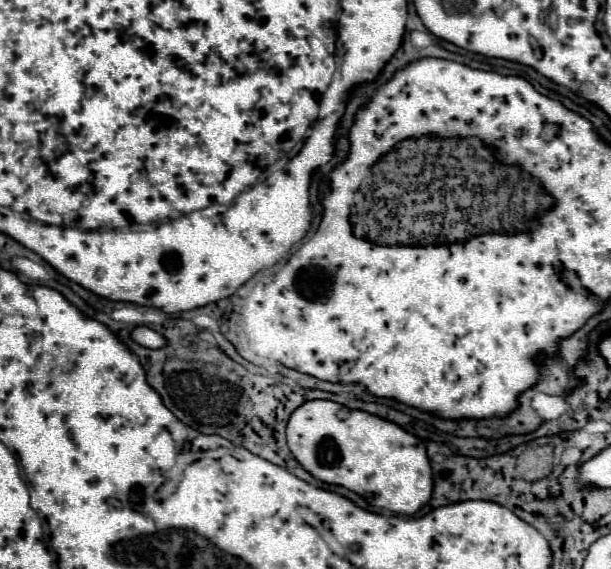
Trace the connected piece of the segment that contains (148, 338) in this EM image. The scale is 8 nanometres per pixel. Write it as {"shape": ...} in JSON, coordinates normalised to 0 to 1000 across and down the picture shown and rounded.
{"shape":[[[224,573],[224,576],[218,576],[214,594],[218,594],[224,605],[231,605],[231,608],[237,608],[237,612],[247,612],[247,615],[260,615],[260,612],[273,608],[270,591],[264,591],[260,583],[247,580],[244,573]]]}

